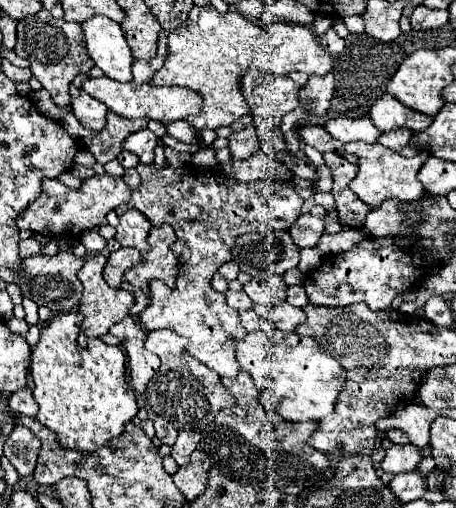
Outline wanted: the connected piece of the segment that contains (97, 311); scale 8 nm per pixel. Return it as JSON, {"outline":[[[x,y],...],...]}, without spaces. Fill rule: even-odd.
{"outline":[[[97,253],[95,257],[89,257],[83,265],[83,269],[79,271],[79,279],[83,283],[83,299],[79,303],[79,311],[85,315],[83,323],[81,323],[81,333],[79,333],[79,345],[85,345],[87,337],[101,337],[109,331],[111,325],[123,321],[123,317],[129,315],[129,307],[135,303],[133,293],[125,291],[125,289],[113,289],[105,283],[103,279],[103,267],[107,263],[105,253]]]}

